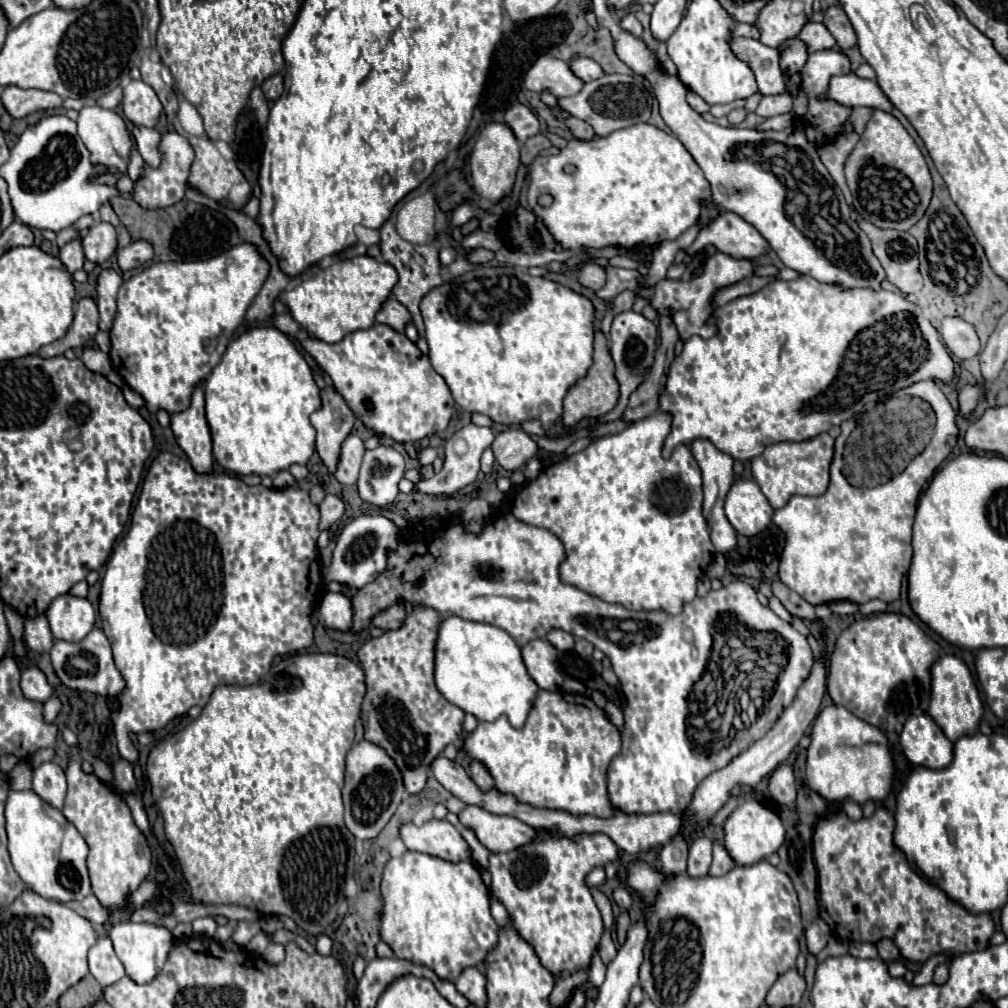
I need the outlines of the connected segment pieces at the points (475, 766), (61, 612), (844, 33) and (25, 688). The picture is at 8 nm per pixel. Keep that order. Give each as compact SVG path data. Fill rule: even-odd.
M471 759L469 773L471 773L471 779L473 779L473 781L483 789L483 791L487 791L487 789L491 789L491 787L493 787L493 777L491 777L489 769L487 769L481 761Z
M69 593L53 599L45 615L49 619L53 637L63 641L81 641L95 625L95 609L89 599L73 597Z
M831 5L825 11L825 19L823 19L825 27L829 29L829 33L835 37L837 45L845 51L851 49L857 43L857 33L853 31L853 25L849 23L849 17L845 15L841 5Z
M35 665L23 669L23 673L21 673L21 691L23 691L25 699L45 703L49 699L49 689L51 689L51 695L53 695L53 687L49 687L47 677Z

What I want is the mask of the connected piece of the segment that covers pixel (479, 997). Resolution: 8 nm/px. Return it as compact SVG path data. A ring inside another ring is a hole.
M467 967L455 981L455 987L461 995L465 995L473 1005L483 1007L487 1001L485 995L485 975L477 967Z

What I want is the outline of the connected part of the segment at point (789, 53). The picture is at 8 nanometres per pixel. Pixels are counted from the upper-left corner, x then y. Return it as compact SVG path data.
M791 37L791 39L783 41L777 51L779 51L779 67L787 75L787 79L785 79L787 93L797 95L797 89L801 83L801 71L803 71L803 65L807 63L809 49L807 49L805 41L801 41L799 37Z

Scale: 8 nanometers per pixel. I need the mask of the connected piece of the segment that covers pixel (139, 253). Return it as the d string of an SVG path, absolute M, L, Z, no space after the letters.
M145 239L133 241L133 243L129 243L127 247L119 249L119 253L117 253L119 267L121 267L123 271L135 269L135 267L147 263L151 257L153 257L153 247L151 247L151 243L145 241Z

